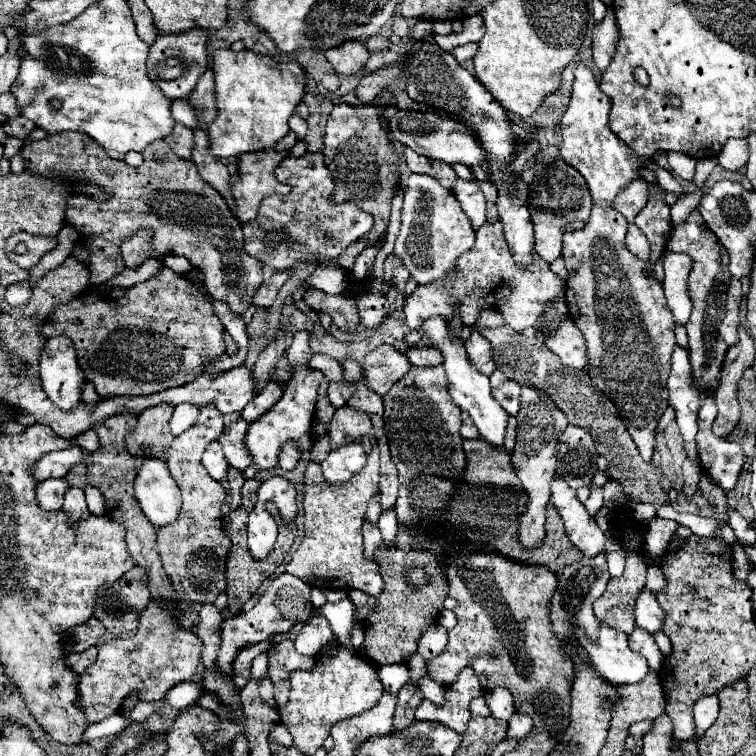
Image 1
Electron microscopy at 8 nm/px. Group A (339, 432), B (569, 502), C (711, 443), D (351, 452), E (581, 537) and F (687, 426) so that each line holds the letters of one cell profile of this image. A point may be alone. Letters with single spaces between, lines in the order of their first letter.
A
B E
C
D
F

